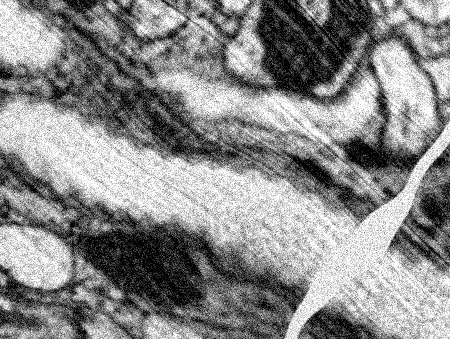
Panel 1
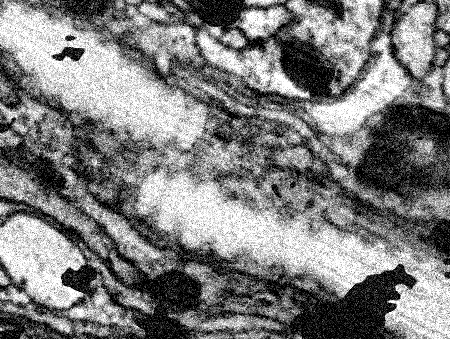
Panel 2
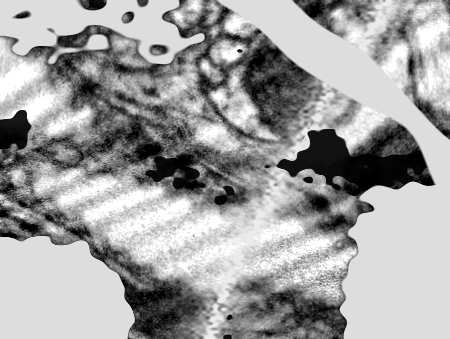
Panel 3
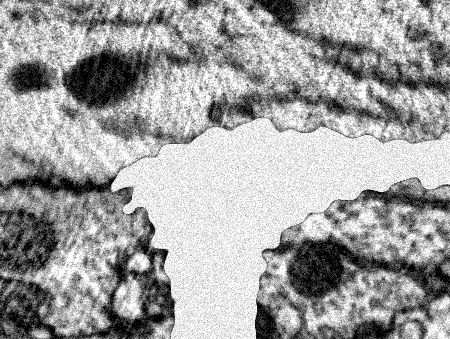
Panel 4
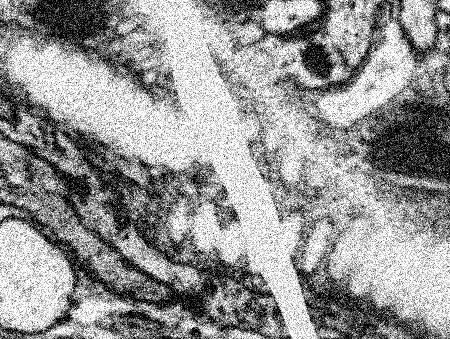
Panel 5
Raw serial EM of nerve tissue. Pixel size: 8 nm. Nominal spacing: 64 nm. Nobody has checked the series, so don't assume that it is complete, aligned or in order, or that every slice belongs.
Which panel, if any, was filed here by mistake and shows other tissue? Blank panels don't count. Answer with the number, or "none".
4

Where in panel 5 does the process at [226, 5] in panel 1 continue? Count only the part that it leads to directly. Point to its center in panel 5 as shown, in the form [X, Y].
[285, 15]

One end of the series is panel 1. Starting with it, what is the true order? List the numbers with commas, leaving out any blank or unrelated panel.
1, 3, 2, 5

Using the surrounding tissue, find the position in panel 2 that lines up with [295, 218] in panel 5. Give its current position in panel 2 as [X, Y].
[266, 222]

